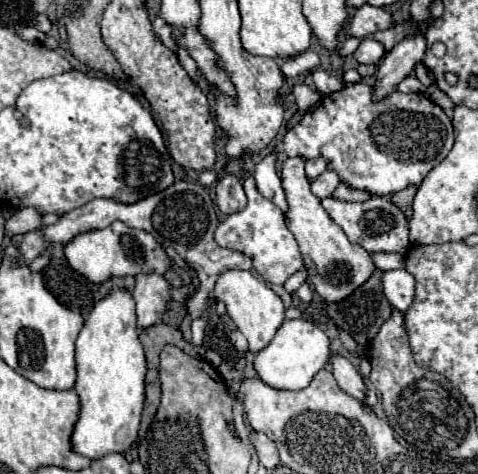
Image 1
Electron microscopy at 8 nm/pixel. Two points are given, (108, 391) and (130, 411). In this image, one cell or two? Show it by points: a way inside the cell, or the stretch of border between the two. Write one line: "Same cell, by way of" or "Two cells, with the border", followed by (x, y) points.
Same cell, by way of (118, 402)

